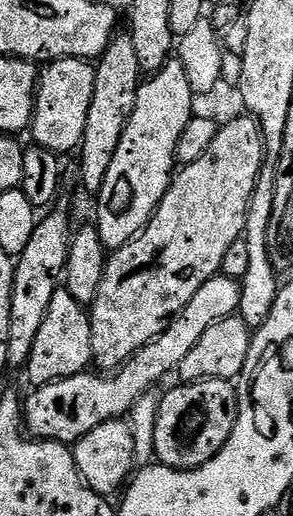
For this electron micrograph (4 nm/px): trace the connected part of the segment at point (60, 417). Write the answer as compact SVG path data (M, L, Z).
M217 275L206 279L202 287L182 311L169 321L168 326L151 341L142 351L133 355L121 369L111 375L100 371L85 371L70 379L55 381L49 385L41 385L31 390L32 394L23 402L24 424L33 438L42 441L63 441L75 443L83 439L87 433L94 431L107 421L123 418L124 413L133 412L140 398L145 396L167 373L175 374L179 370L182 359L198 339L202 339L209 327L214 327L227 317L237 316L240 308L240 282Z

